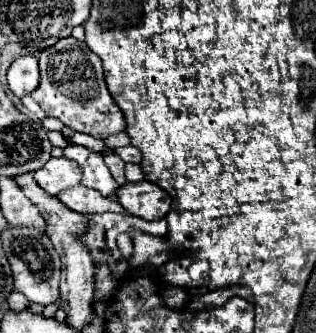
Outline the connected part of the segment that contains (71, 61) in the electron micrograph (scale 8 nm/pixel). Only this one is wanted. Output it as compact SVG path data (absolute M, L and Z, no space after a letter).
M62 38L50 50L40 52L40 86L32 92L32 98L40 104L46 116L62 120L64 126L106 140L112 134L126 130L126 120L118 104L110 98L110 92L102 74L102 60L76 38Z

